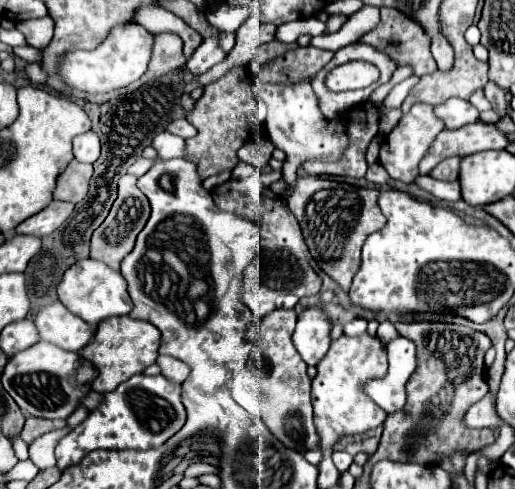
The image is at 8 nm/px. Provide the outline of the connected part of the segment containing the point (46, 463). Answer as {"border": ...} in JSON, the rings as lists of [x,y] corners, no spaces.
{"border":[[[52,430],[40,438],[36,438],[32,444],[30,444],[30,460],[40,468],[52,468],[56,466],[56,458],[54,458],[54,448],[56,448],[56,442],[64,436],[62,430]]]}

